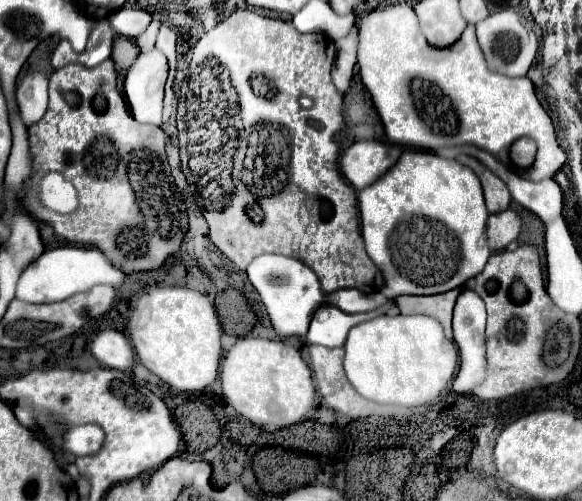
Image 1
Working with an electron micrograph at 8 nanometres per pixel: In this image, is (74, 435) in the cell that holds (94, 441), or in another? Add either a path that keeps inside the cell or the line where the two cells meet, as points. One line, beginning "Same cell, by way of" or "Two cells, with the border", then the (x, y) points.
Same cell, by way of (94, 435)

